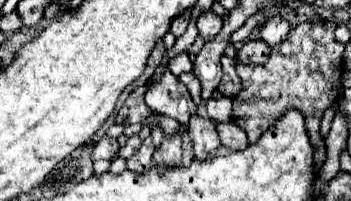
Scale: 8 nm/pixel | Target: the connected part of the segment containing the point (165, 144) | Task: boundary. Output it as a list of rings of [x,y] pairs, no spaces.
[[[180,131],[176,133],[176,137],[168,137],[168,141],[162,141],[162,145],[154,151],[154,163],[160,169],[182,165],[180,157],[182,157],[182,137],[180,137]]]

